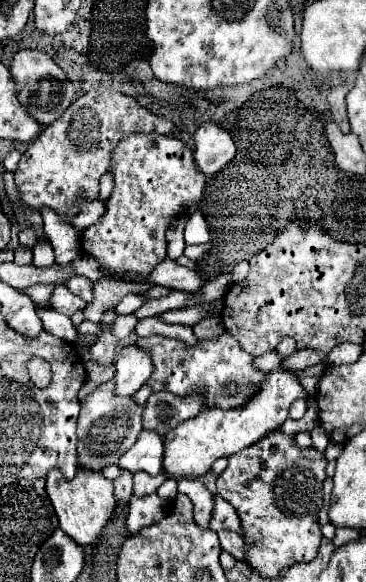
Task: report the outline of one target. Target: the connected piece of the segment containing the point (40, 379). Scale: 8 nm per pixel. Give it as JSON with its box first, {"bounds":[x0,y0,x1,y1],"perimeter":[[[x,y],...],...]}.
{"bounds":[27,358,53,388],"perimeter":[[[33,358],[33,360],[27,362],[27,370],[31,372],[33,384],[37,384],[39,388],[45,388],[47,384],[51,384],[53,372],[51,372],[51,364],[47,364],[47,360]]]}

